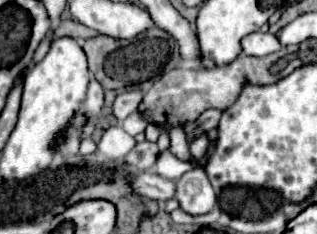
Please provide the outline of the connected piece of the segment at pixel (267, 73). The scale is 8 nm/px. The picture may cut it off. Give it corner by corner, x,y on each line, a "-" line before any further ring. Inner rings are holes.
280,49
268,57
246,57
240,55
236,61
222,65
222,67
212,67
212,69
176,69
168,75
164,75
166,85
162,85
158,89
158,95
152,95
152,87
148,93
144,93
142,103
138,105
138,111
150,121
156,123
158,127
180,127
188,121
194,121
200,113
204,113
206,109
226,109
230,107
236,97
242,91
244,83
252,83
252,85
270,85
284,78
284,70
279,73
272,73
274,65
278,65
278,61
288,55
288,49

